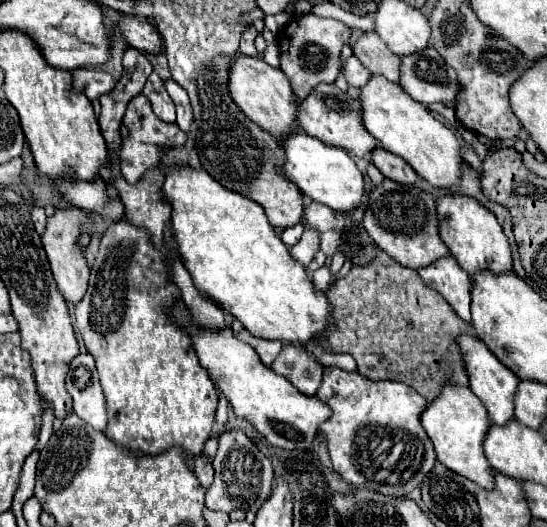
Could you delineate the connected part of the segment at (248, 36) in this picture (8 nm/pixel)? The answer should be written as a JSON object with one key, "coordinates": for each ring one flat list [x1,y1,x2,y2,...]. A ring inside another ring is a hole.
{"coordinates":[[248,28,242,34,242,40,240,40,240,52,242,54,246,54,246,56,258,56,258,50,254,46,254,38,256,38,256,30,254,28]]}

